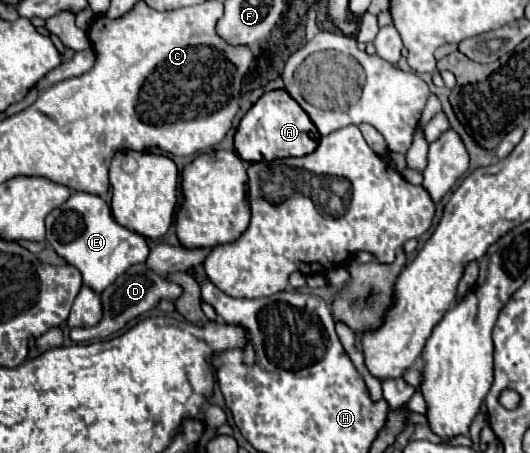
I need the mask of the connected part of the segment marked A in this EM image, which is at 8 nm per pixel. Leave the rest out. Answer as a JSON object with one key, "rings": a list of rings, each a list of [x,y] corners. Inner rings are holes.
{"rings":[[[274,89],[264,93],[242,117],[238,131],[234,135],[234,147],[238,155],[252,163],[252,161],[274,161],[282,157],[302,157],[312,153],[318,147],[320,133],[302,111],[302,107],[284,91],[284,89]]]}

